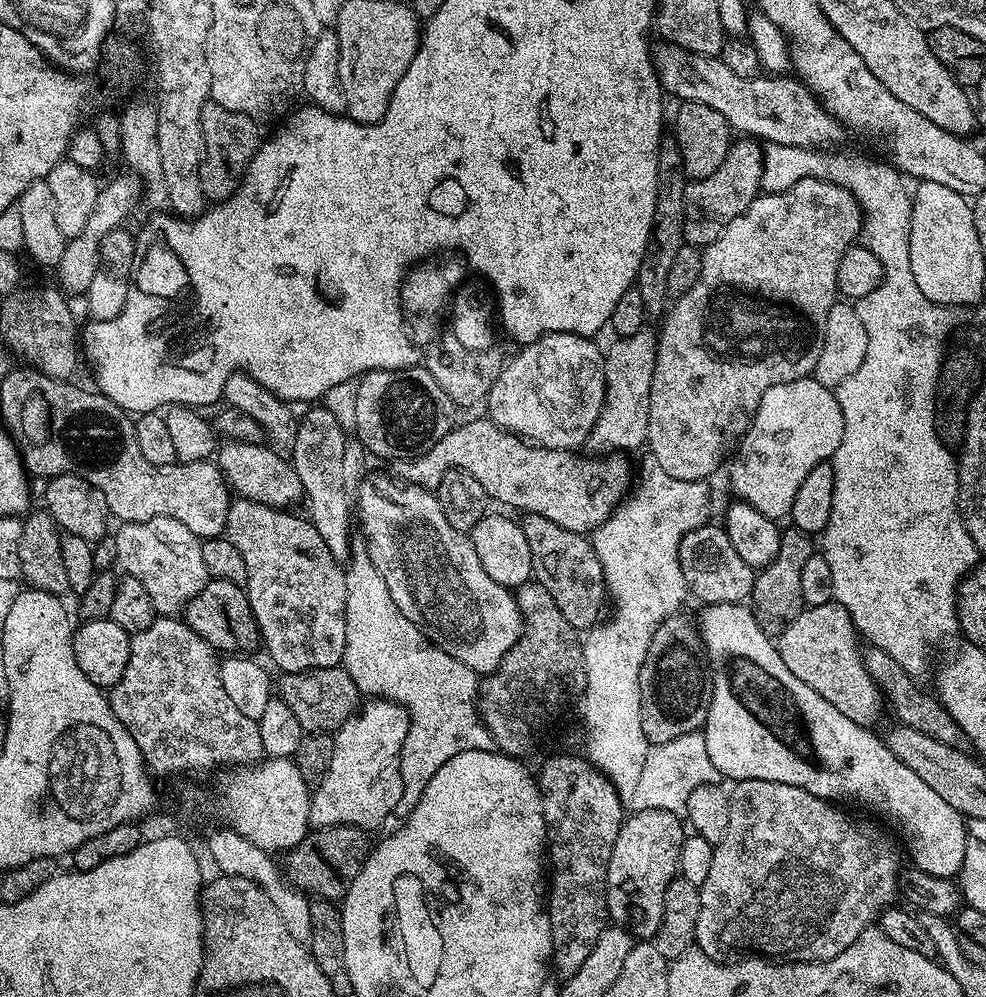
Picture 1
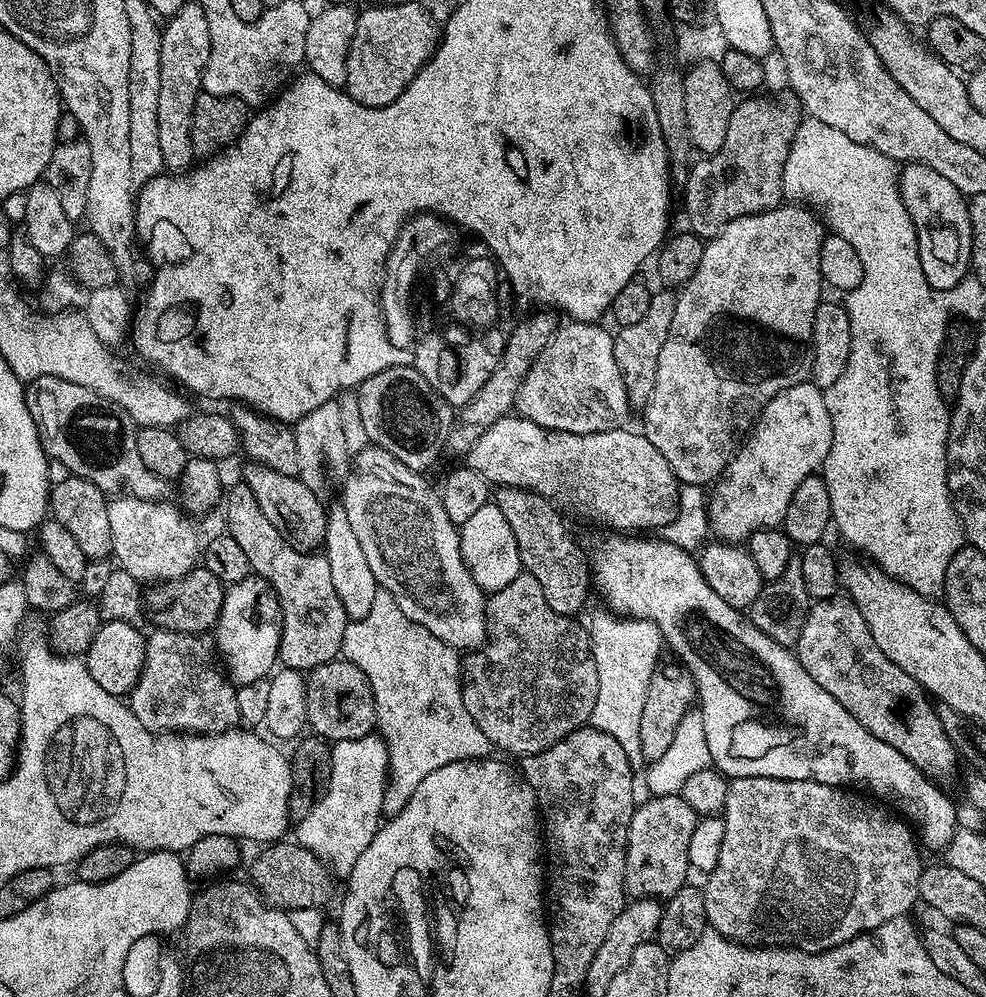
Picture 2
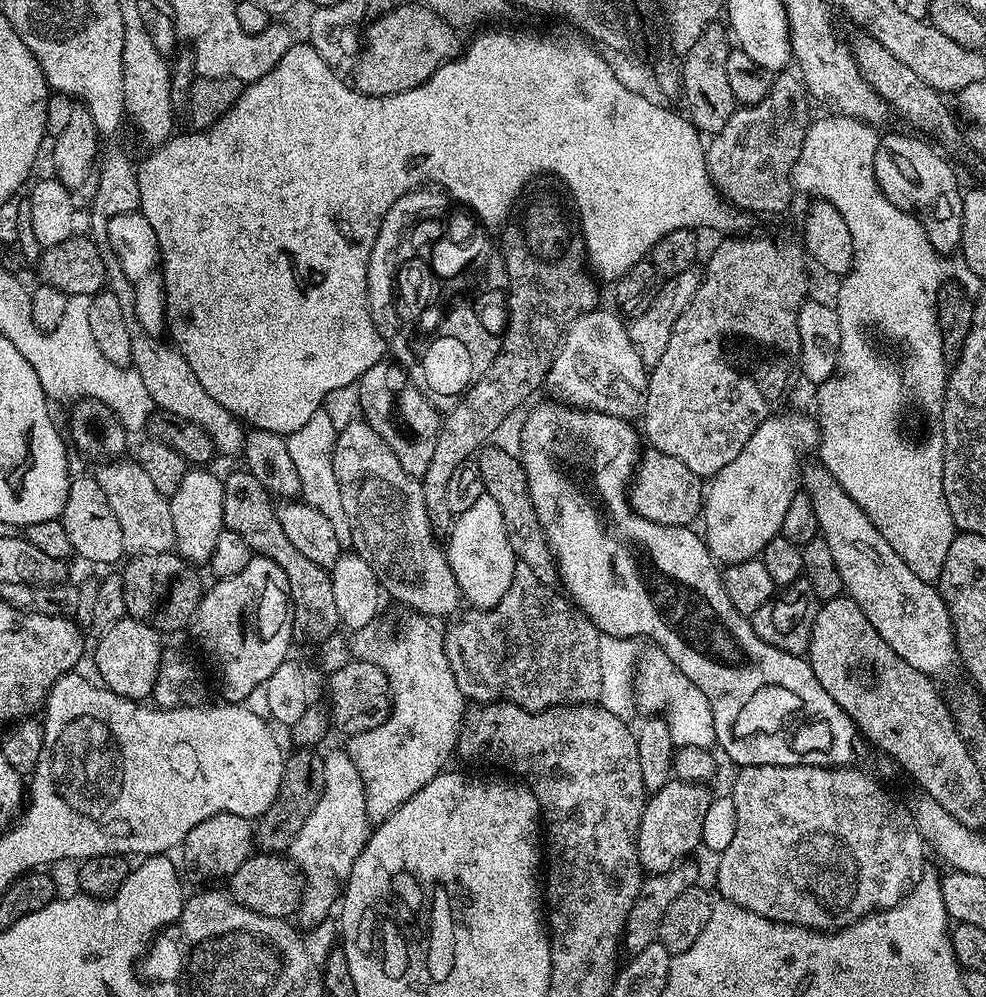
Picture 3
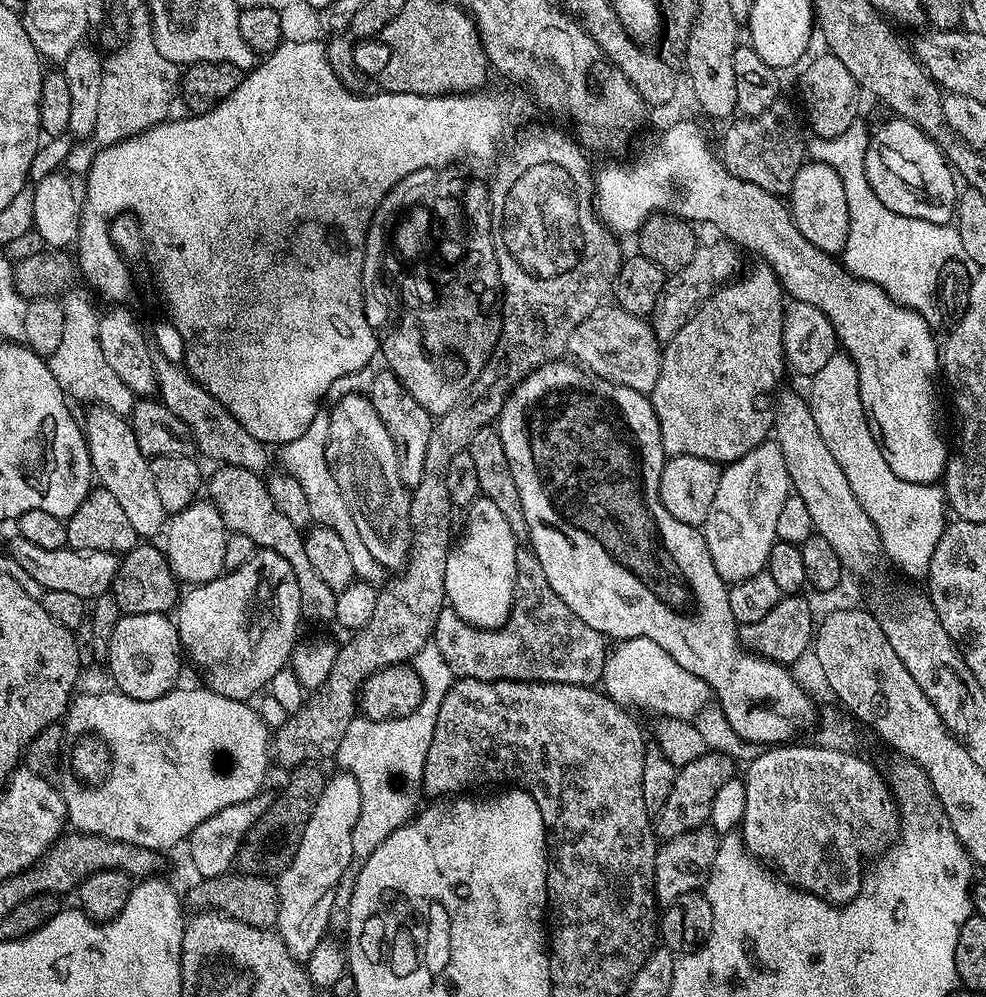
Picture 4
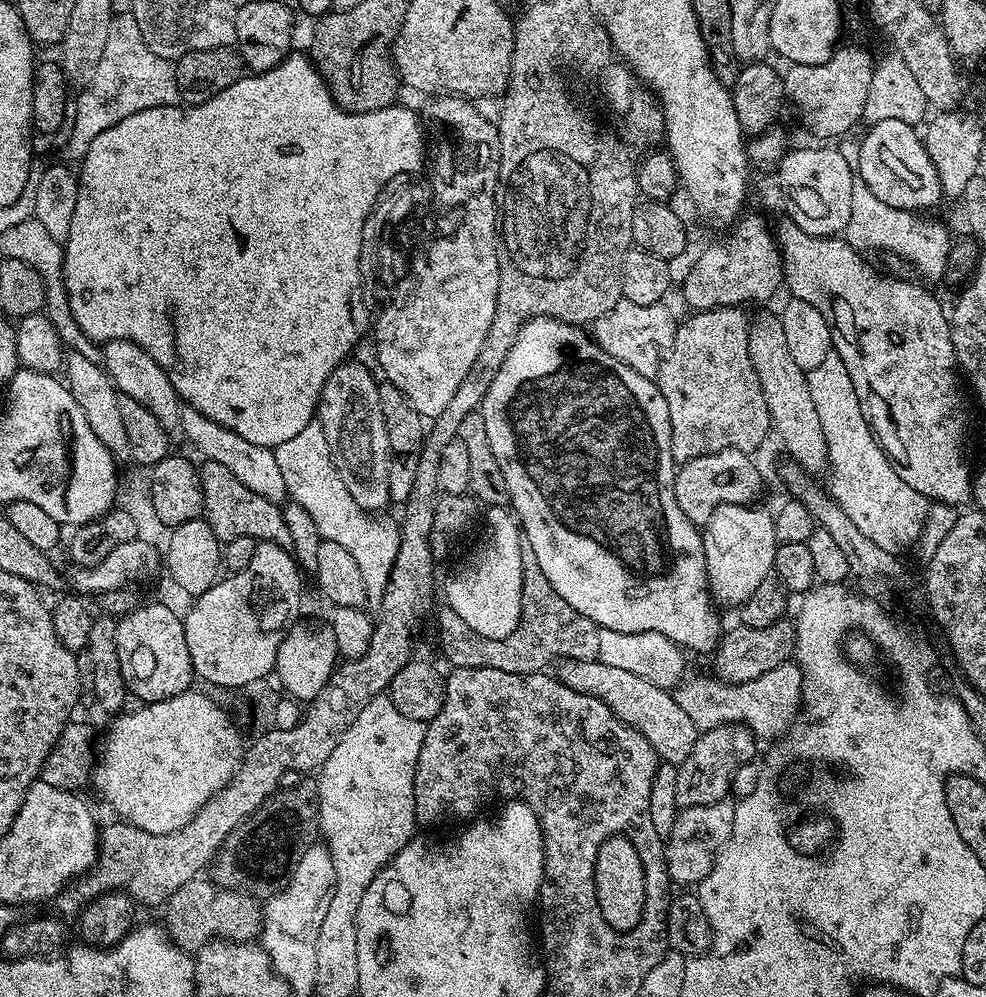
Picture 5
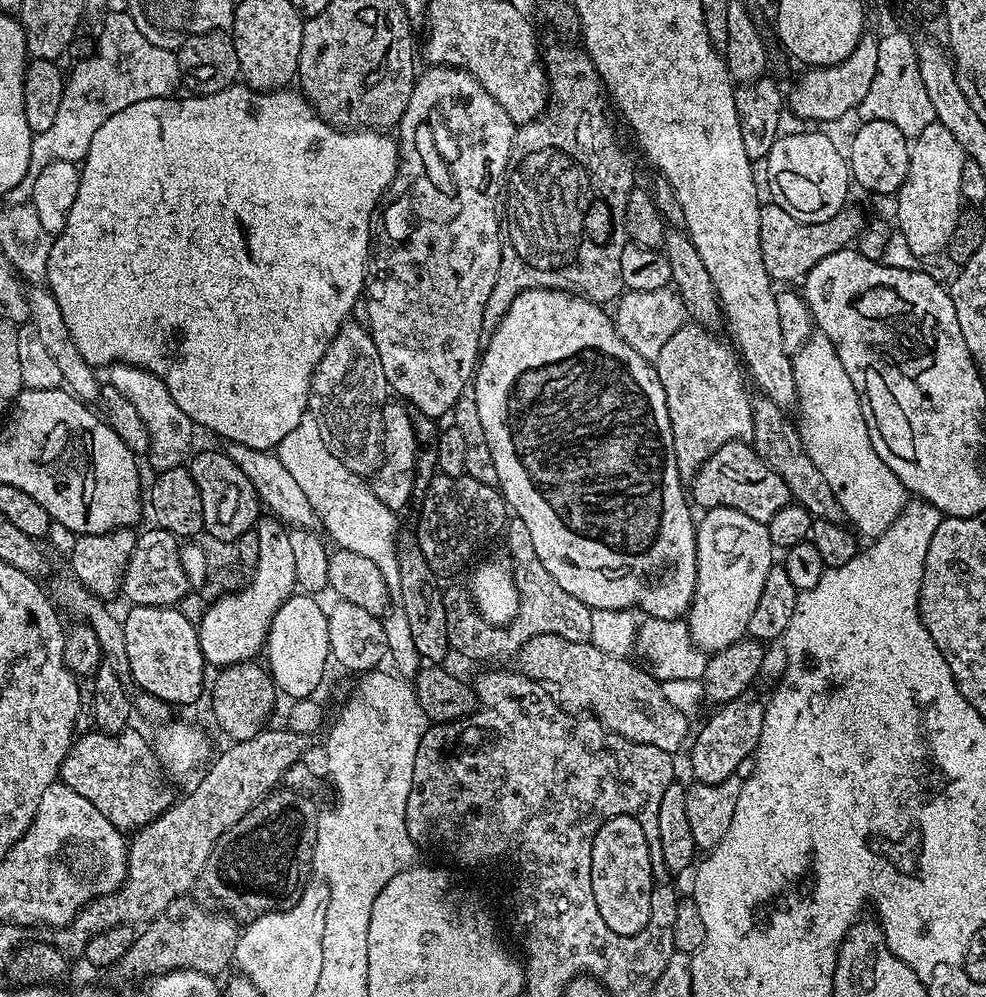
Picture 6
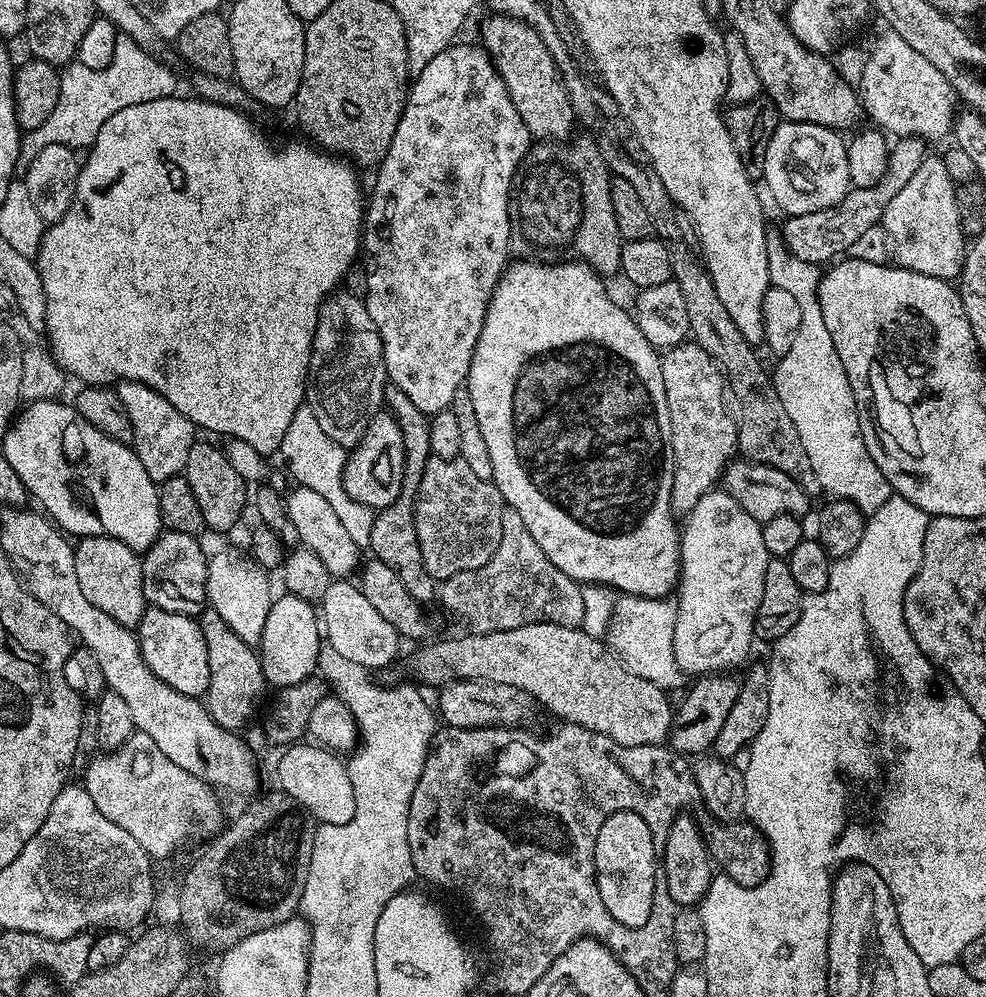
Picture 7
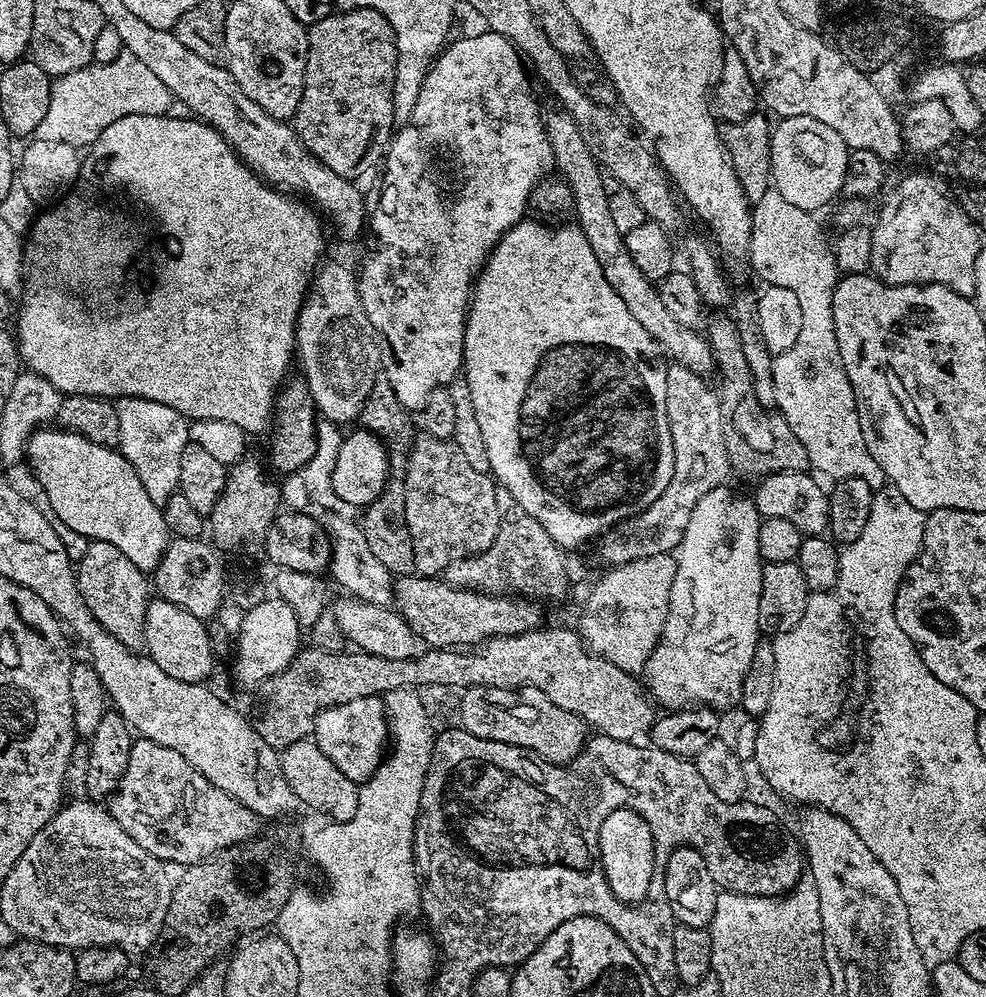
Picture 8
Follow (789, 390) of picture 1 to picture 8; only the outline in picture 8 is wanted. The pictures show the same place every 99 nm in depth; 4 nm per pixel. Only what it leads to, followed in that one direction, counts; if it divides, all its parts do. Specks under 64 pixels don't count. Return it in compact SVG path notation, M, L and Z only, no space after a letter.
M721 486L710 490L710 494L702 494L698 506L694 506L694 514L690 514L686 534L682 534L682 542L674 553L676 573L674 586L670 586L670 606L664 633L660 635L660 641L656 643L642 673L648 696L664 710L703 706L724 714L728 709L737 707L756 643L762 639L758 626L758 598L762 594L765 565L758 550L762 517L749 497L747 500L728 487Z

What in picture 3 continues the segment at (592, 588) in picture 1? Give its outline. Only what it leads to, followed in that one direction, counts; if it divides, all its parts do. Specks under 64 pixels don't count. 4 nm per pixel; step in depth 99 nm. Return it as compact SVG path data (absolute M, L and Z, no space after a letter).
M492 447L481 448L474 460L475 467L479 468L482 474L485 493L494 498L494 502L498 502L498 510L502 510L502 522L506 522L506 538L510 538L510 546L517 561L530 566L530 570L534 570L534 574L543 584L555 585L558 580L556 558L552 555L552 548L548 545L548 539L542 530L542 522L538 522L524 465L506 449Z

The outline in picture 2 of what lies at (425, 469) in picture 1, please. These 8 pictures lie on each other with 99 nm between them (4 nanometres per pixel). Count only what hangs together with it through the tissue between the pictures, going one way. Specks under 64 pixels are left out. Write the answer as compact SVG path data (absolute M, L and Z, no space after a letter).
M509 414L498 418L498 422L494 422L494 426L490 426L486 434L474 442L466 454L466 464L482 474L489 485L537 492L565 513L581 512L594 523L605 524L608 530L663 530L676 517L679 506L681 483L676 479L674 470L670 470L670 462L658 454L654 442L647 440L643 431L631 432L628 426L579 436L569 432L550 432L547 428L538 426L538 422L530 422L519 414Z

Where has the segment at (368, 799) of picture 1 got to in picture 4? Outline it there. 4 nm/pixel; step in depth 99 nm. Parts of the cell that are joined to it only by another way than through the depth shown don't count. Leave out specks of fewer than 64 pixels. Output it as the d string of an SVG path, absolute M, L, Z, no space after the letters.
M347 770L337 771L337 776L329 775L327 777L322 794L318 798L318 802L314 806L314 810L310 814L310 818L306 822L306 830L302 830L302 842L298 842L298 850L294 854L294 858L290 862L290 866L286 866L286 870L281 872L278 879L275 881L276 893L280 901L278 902L278 918L276 919L275 931L279 932L282 942L286 946L286 950L290 950L290 954L295 960L301 962L307 961L308 956L318 946L320 940L324 939L326 933L329 931L332 923L332 907L334 906L334 898L336 897L336 891L340 885L340 881L345 879L346 872L344 868L348 868L354 863L354 857L352 855L352 835L354 834L354 822L358 822L360 817L360 795L358 794L358 782Z

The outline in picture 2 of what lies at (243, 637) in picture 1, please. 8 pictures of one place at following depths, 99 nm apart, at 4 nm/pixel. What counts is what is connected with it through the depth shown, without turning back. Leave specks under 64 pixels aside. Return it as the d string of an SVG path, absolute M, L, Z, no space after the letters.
M197 566L177 580L162 580L153 583L144 594L144 611L147 619L156 623L157 629L165 628L182 634L211 633L219 622L226 586L210 570Z

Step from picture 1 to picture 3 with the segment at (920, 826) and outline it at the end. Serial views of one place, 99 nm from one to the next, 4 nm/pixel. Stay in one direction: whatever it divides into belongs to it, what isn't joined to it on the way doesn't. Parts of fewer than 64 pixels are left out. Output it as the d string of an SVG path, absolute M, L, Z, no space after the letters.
M563 402L552 403L556 404L538 405L529 414L528 421L521 426L521 453L519 452L518 459L524 465L524 473L528 479L528 489L534 502L534 510L538 514L538 522L542 522L542 530L546 534L548 545L552 548L552 555L556 558L559 583L561 585L564 583L565 589L563 588L563 591L567 593L572 603L584 615L592 619L593 626L601 634L629 638L645 636L650 640L648 642L664 651L674 666L678 666L678 670L682 670L682 674L686 674L686 678L690 678L690 682L694 682L694 686L698 686L698 690L702 690L702 694L706 694L706 702L710 702L710 710L714 716L715 747L721 748L736 763L736 766L749 768L750 766L774 766L775 764L778 766L805 764L806 766L831 768L851 765L853 763L852 735L855 737L858 732L855 722L844 713L842 706L838 706L838 702L834 702L834 698L830 698L830 694L826 694L826 690L822 690L822 682L818 682L814 670L811 669L804 656L786 654L782 650L770 646L770 642L762 642L758 638L758 634L754 634L751 619L738 610L734 610L734 602L730 602L730 594L726 594L724 589L724 577L721 569L718 567L717 561L713 560L709 554L708 545L705 544L703 535L699 531L691 532L693 529L688 526L679 528L678 526L655 524L642 518L632 509L630 485L636 465L642 455L641 433L637 429L636 433L631 428L633 425L629 421L620 420L616 416L604 416L600 412L591 410L577 410Z

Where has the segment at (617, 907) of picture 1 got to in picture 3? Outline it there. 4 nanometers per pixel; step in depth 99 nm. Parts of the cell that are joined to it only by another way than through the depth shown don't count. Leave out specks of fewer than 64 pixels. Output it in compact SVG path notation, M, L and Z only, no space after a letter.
M670 782L647 797L636 839L636 853L645 873L668 872L701 847L702 822L714 797L706 789L703 783Z

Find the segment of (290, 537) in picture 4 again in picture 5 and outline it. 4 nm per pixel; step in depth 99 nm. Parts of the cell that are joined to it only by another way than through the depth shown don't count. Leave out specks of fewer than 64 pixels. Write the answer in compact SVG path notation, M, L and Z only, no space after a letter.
M204 460L199 465L199 470L204 499L203 519L208 521L219 541L254 538L258 542L268 541L282 548L291 549L290 529L286 527L286 518L279 503L268 501L250 490L233 471L226 470L219 462Z

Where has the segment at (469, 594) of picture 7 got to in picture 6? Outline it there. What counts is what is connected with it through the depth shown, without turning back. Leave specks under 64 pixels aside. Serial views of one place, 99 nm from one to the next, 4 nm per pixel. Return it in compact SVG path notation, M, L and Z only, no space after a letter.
M515 518L509 519L506 524L506 537L508 536L508 552L512 577L516 579L516 589L520 591L520 609L518 614L508 624L497 626L488 624L476 611L476 605L467 595L460 596L456 588L448 588L444 593L446 606L446 630L448 631L448 646L453 653L461 652L468 660L500 660L503 656L515 657L532 638L540 634L554 634L566 638L570 642L588 642L591 638L591 614L593 609L588 608L574 594L566 594L554 578L550 578L550 570L542 566L542 561L534 551L534 541L530 538L530 530L526 530L526 522Z

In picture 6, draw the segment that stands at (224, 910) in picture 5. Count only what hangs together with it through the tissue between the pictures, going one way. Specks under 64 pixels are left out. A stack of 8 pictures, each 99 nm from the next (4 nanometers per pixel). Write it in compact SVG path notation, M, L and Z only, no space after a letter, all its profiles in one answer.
M191 895L178 896L174 902L170 902L170 906L166 906L166 910L162 910L162 914L147 921L146 926L139 929L135 942L121 958L118 971L124 980L143 981L179 968L219 977L220 972L226 971L228 964L230 968L235 961L240 933L241 929L231 915L221 914Z

